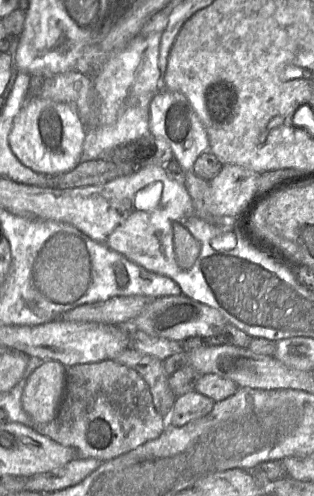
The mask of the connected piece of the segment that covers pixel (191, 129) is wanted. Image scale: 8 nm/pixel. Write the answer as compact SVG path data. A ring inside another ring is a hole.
M163 88L154 95L149 105L149 129L153 136L168 143L184 172L193 171L197 158L209 150L209 138L203 123L187 97L179 92Z

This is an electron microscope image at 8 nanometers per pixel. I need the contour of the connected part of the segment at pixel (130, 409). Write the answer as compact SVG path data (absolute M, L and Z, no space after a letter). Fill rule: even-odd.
M115 360L77 364L66 369L64 393L55 418L46 424L34 423L34 430L63 446L75 449L77 458L107 461L158 438L165 430L166 421L155 408L150 388L135 370Z

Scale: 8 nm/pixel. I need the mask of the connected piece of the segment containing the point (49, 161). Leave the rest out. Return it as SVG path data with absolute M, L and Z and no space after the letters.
M33 98L15 117L8 141L22 164L37 173L60 175L81 161L86 126L73 105L45 98Z

